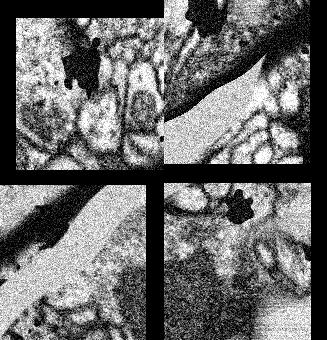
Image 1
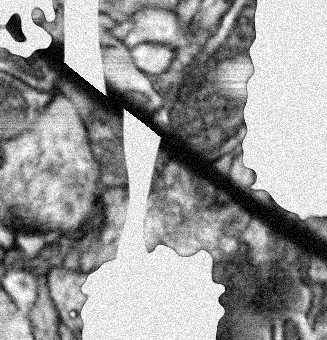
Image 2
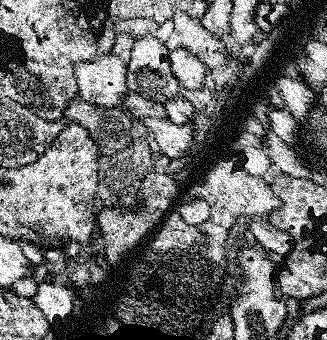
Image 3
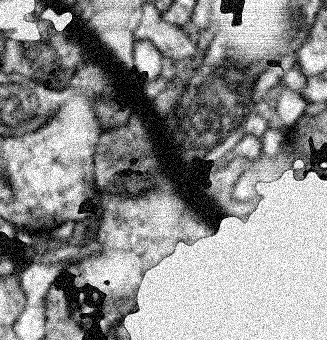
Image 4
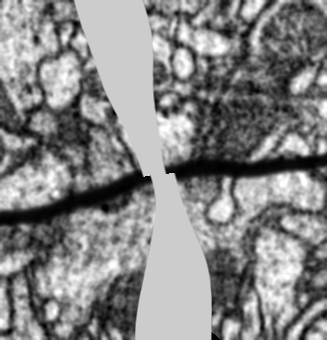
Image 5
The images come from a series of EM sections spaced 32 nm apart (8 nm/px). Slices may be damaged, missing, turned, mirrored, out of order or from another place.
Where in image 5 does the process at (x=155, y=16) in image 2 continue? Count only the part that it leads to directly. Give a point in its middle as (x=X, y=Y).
(x=210, y=44)

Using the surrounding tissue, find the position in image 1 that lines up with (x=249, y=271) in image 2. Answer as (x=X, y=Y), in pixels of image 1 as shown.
(x=202, y=284)

